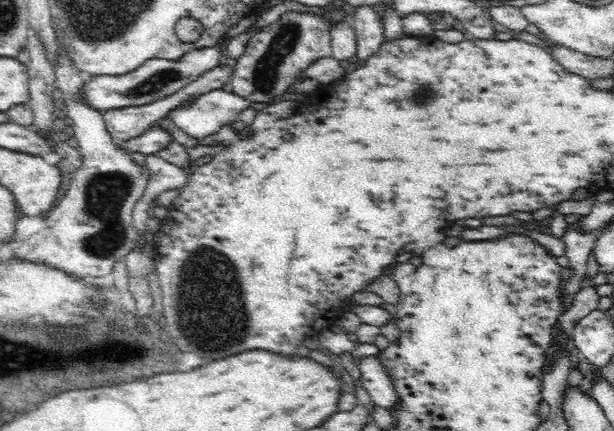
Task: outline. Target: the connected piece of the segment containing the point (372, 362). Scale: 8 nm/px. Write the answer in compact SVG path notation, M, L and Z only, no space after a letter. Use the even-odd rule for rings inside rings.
M367 356L360 358L357 364L361 372L358 381L363 384L369 397L376 405L388 406L394 398L394 391L379 360L375 360L375 356Z

